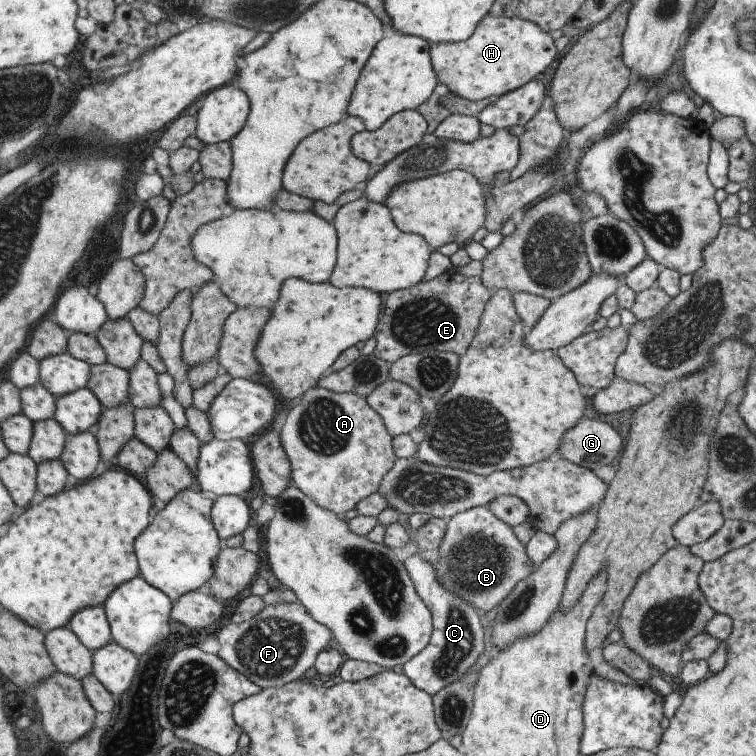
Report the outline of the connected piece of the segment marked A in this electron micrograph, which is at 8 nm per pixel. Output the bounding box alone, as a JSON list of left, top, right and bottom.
[278,386,396,518]

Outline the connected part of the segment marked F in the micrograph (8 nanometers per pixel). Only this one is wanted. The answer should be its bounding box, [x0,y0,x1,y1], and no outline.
[215,602,333,688]

